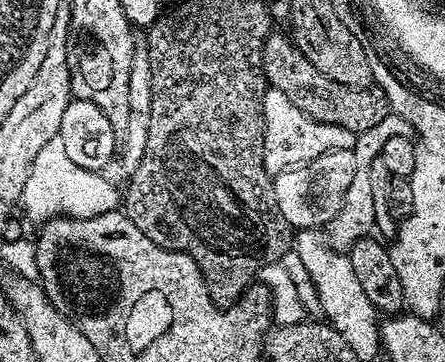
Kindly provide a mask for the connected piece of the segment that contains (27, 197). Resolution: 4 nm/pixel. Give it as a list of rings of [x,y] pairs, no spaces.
[[[58,137],[43,145],[43,149],[39,149],[39,155],[33,162],[33,172],[21,194],[21,203],[37,225],[61,216],[86,219],[118,210],[119,191],[105,177],[104,174],[75,165],[75,161],[67,157],[67,149],[63,149],[63,141]]]

